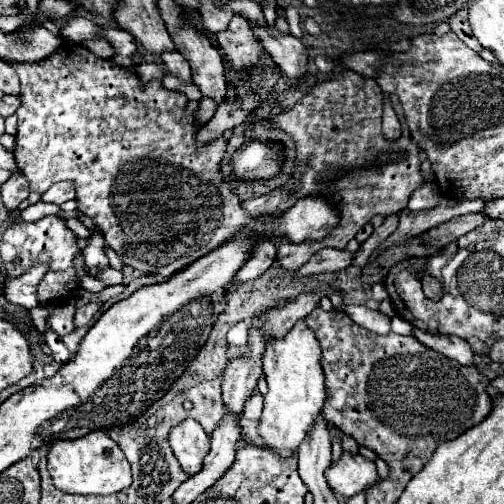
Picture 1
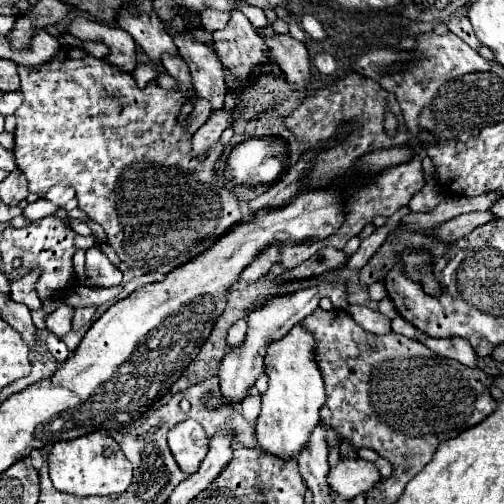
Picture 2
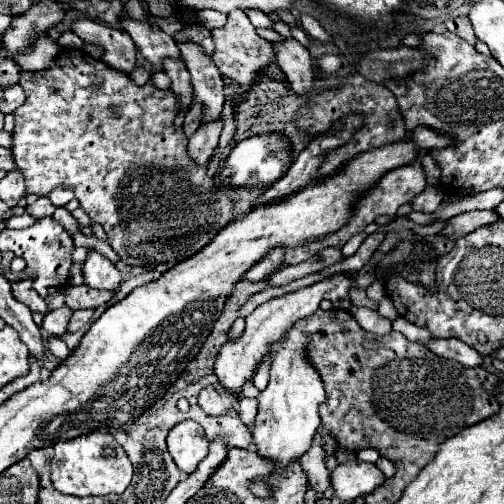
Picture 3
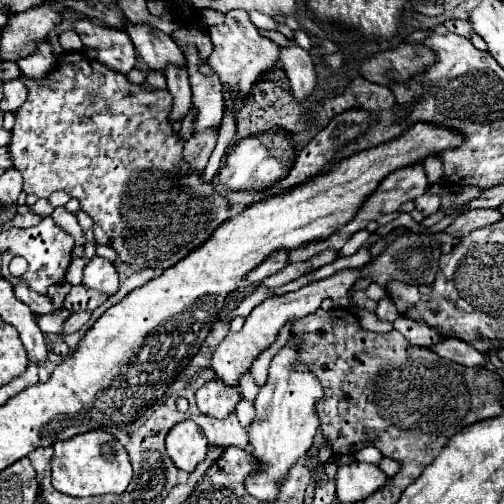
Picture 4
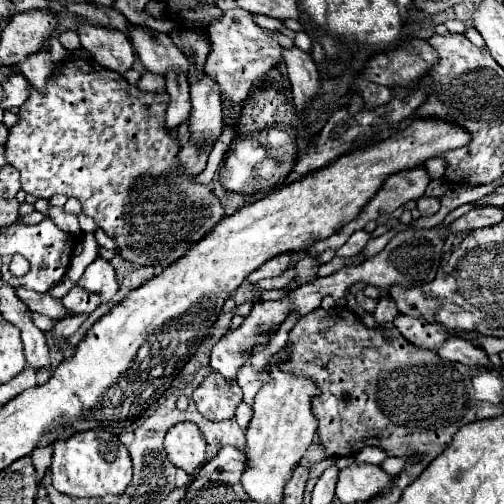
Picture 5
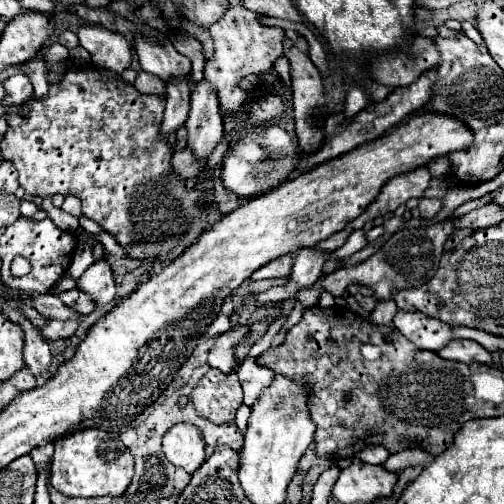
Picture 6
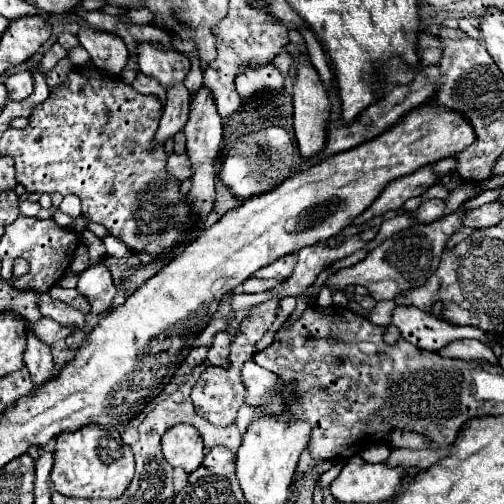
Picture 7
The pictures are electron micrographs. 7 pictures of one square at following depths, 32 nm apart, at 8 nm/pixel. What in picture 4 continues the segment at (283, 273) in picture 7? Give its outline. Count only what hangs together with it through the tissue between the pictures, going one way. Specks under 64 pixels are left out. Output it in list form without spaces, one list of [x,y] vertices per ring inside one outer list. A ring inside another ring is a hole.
[[[276,250],[274,254],[270,254],[260,266],[256,266],[254,270],[248,272],[248,282],[260,282],[272,274],[276,274],[278,270],[282,270],[286,266],[286,252],[284,250]]]

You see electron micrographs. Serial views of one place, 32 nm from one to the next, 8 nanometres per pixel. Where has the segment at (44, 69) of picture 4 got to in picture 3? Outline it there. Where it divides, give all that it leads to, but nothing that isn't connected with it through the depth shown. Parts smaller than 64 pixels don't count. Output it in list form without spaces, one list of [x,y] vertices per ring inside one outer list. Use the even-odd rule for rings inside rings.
[[[42,34],[34,40],[30,52],[14,54],[12,60],[28,72],[38,72],[38,70],[46,70],[54,62],[54,56],[58,56],[58,50],[60,46],[48,34]]]

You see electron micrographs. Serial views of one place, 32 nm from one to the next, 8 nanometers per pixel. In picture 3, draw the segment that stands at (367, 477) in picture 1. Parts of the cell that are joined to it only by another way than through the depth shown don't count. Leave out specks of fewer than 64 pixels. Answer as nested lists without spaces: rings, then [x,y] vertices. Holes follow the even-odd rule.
[[[342,462],[330,474],[330,484],[340,500],[354,502],[358,496],[366,496],[384,482],[384,474],[370,462]]]

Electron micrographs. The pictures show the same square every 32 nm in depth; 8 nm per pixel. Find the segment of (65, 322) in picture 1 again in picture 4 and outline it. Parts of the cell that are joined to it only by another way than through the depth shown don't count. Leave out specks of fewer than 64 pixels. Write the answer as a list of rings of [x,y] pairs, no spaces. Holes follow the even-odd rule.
[[[62,307],[57,315],[47,314],[40,316],[40,320],[38,320],[38,326],[40,326],[40,330],[42,332],[46,332],[46,334],[60,334],[62,330],[62,324],[64,321],[71,315],[71,312],[64,307]]]

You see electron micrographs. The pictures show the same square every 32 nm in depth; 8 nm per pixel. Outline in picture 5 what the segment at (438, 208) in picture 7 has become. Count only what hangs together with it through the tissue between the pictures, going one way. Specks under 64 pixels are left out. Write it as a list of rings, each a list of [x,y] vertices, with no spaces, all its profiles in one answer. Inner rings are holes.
[[[420,196],[416,200],[416,206],[418,206],[418,210],[420,210],[422,216],[432,216],[432,214],[438,212],[440,200],[438,198],[430,198],[430,196]]]

